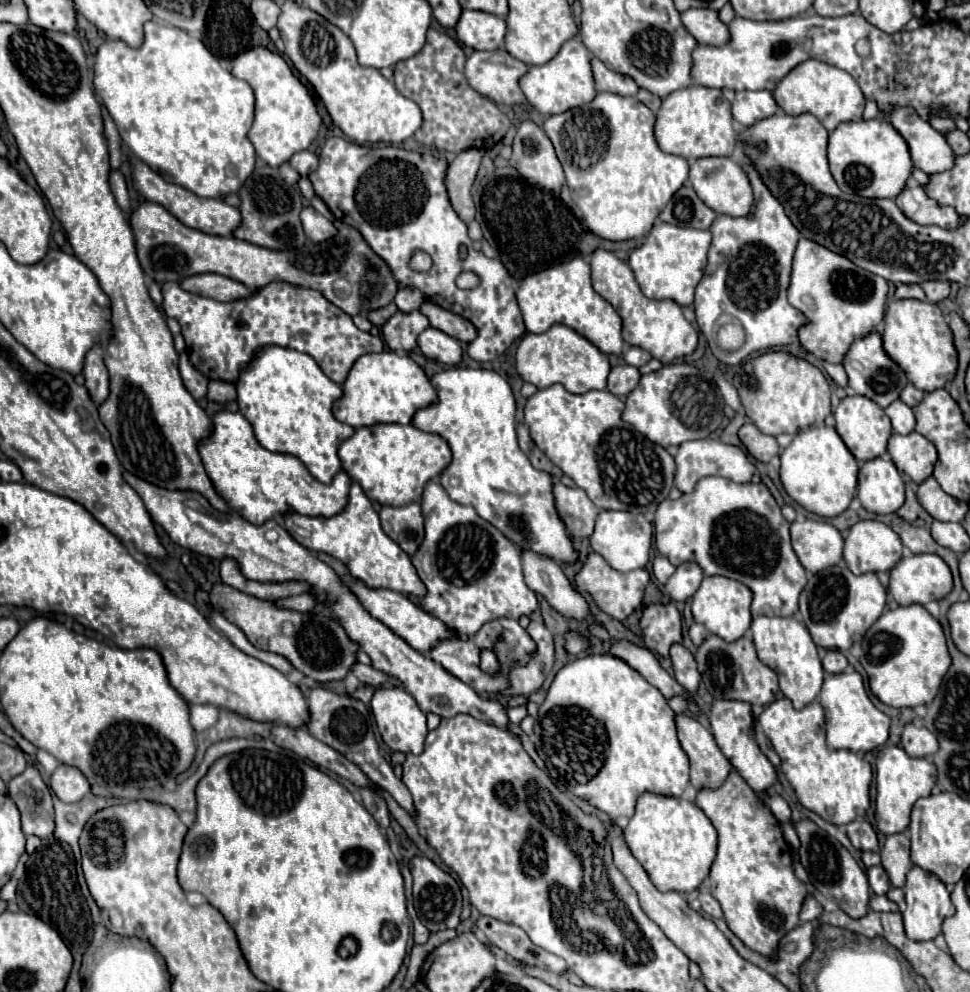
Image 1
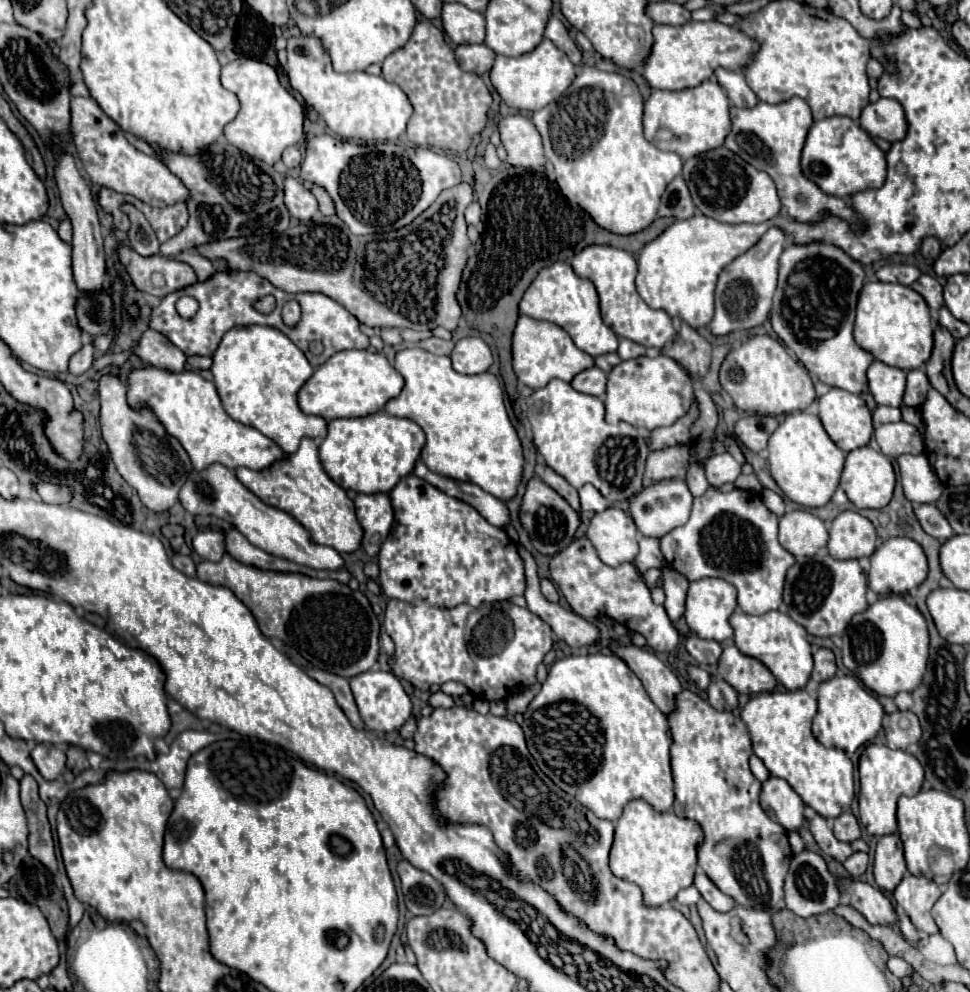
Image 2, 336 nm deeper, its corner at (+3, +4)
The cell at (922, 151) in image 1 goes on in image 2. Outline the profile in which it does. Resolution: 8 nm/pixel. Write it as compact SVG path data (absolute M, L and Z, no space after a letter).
M878 99L862 109L860 125L870 135L886 139L890 143L906 135L906 119L902 105L896 99Z

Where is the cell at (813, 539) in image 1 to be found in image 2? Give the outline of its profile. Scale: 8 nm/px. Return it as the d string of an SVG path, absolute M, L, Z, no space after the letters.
M796 509L780 517L778 541L794 557L806 557L828 543L828 529L816 515Z

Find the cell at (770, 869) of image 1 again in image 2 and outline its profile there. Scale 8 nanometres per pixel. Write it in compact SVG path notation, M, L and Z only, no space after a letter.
M682 689L676 695L674 709L666 717L672 733L670 765L676 791L676 815L696 821L704 833L704 839L698 847L698 865L716 883L716 887L734 897L738 905L766 911L772 907L772 903L782 903L782 883L790 865L792 851L784 827L774 823L760 807L762 783L752 775L748 767L752 745L746 725L736 713L718 711L698 693L688 689Z

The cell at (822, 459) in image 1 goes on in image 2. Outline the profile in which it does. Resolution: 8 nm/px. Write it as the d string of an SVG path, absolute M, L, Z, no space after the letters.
M806 411L790 413L768 441L768 467L782 493L802 507L824 507L840 481L846 453L834 447L820 419Z

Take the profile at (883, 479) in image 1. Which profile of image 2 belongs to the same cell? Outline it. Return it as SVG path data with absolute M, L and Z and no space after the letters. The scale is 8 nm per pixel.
M866 445L866 447L854 449L846 455L844 471L842 471L842 477L840 477L840 487L844 489L848 499L858 509L882 509L882 507L886 507L892 499L894 481L896 481L896 475L894 475L892 463L880 451L874 451L872 447Z

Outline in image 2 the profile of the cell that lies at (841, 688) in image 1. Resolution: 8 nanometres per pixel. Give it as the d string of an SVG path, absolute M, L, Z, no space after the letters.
M834 677L818 689L818 713L812 721L812 733L824 747L836 747L852 755L860 745L876 737L882 729L882 717L882 705L858 683L856 677Z

